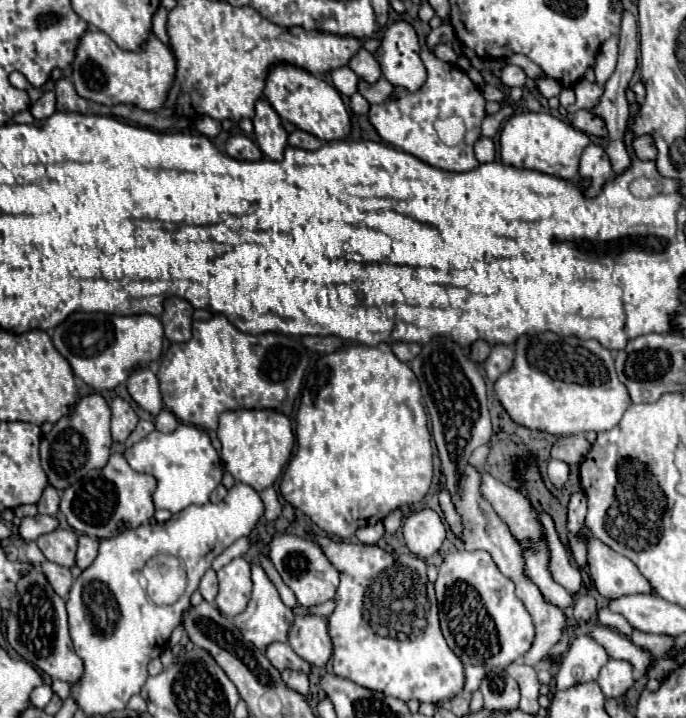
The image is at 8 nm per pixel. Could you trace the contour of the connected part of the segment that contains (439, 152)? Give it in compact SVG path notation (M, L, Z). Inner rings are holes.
M424 49L422 51L422 61L428 69L428 79L426 85L416 91L408 93L406 89L396 87L396 97L384 105L372 105L370 107L370 123L378 129L380 137L394 145L400 147L418 159L424 159L424 163L432 163L432 167L440 167L444 171L472 171L472 167L478 167L478 159L474 157L474 143L480 137L480 125L482 119L486 117L484 111L484 97L478 91L478 87L470 81L470 77L460 71L456 65L440 61L432 51ZM458 115L464 125L466 125L466 135L456 147L448 147L446 143L440 141L438 133L434 131L434 123L446 117Z

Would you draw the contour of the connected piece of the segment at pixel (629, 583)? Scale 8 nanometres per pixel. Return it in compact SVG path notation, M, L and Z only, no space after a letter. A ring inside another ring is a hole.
M584 539L588 551L590 579L594 581L600 595L606 599L616 599L620 595L652 593L650 583L638 571L638 567L624 555L612 551L600 539Z

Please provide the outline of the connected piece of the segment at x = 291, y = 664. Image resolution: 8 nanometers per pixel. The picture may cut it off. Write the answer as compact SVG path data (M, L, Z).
M270 643L266 647L266 657L280 671L282 667L288 667L288 669L300 669L304 673L310 673L310 665L304 659L300 659L288 643Z

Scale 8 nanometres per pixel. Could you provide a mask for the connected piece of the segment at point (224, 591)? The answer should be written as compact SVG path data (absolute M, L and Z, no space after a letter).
M244 557L232 559L218 571L220 589L214 599L224 617L236 617L250 599L250 563Z

